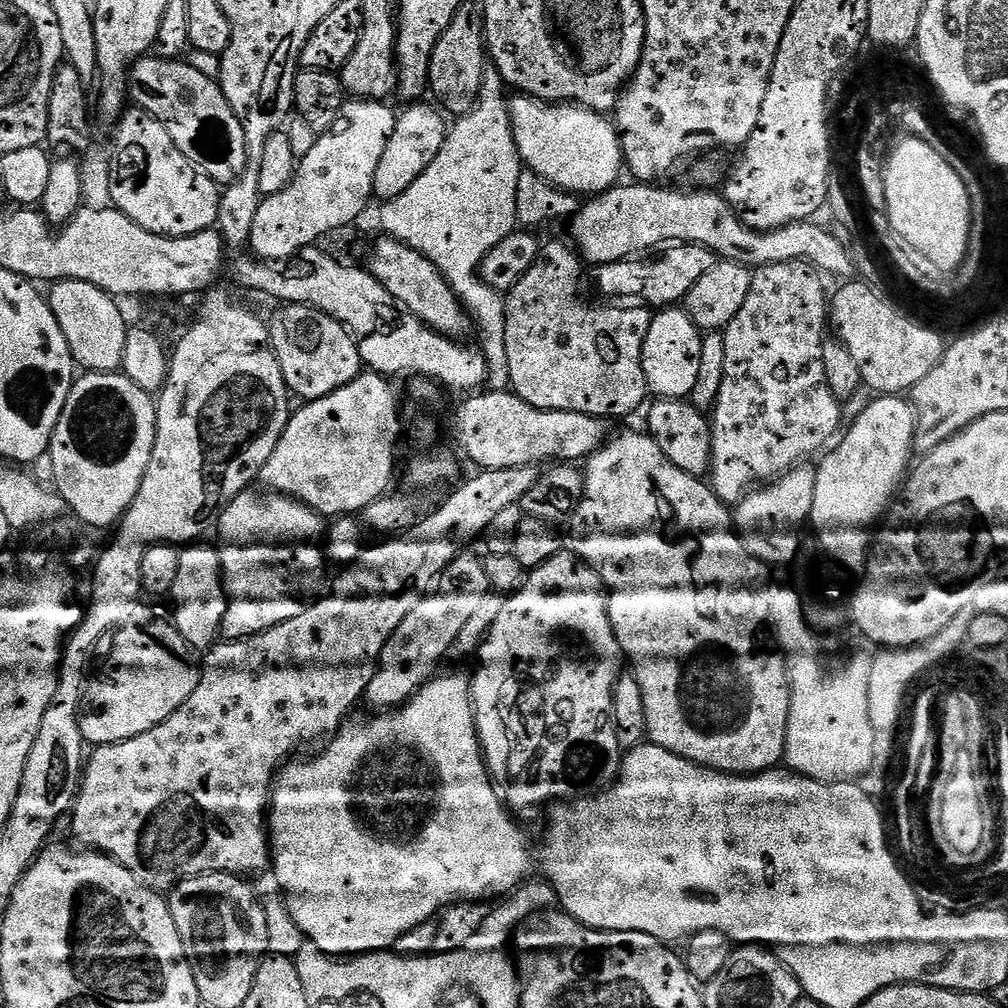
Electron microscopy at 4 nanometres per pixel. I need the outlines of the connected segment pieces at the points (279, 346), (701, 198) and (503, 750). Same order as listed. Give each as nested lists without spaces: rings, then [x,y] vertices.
[[[286,304],[277,309],[268,324],[268,334],[278,362],[282,366],[284,380],[295,395],[297,392],[301,396],[301,401],[307,402],[329,396],[331,392],[346,386],[354,377],[360,375],[362,371],[360,351],[352,338],[352,333],[343,324],[339,324],[326,313],[308,308],[304,304]]]
[[[639,182],[627,183],[628,184],[621,183],[619,186],[613,186],[609,188],[606,192],[601,192],[599,194],[593,195],[591,199],[589,199],[592,200],[589,202],[589,204],[586,204],[586,202],[584,202],[579,205],[579,212],[577,212],[576,215],[572,216],[570,220],[570,225],[572,225],[572,236],[570,235],[571,243],[574,245],[575,251],[579,253],[579,255],[583,257],[583,259],[587,261],[589,265],[591,265],[590,263],[592,263],[592,266],[599,266],[601,264],[613,264],[614,262],[618,262],[619,260],[630,260],[639,257],[641,254],[647,253],[649,250],[659,249],[661,245],[672,246],[678,244],[697,244],[698,246],[704,246],[710,249],[711,252],[716,253],[717,257],[719,257],[720,260],[729,260],[730,262],[734,262],[735,264],[741,264],[742,266],[746,266],[747,268],[751,268],[753,270],[757,268],[765,268],[766,266],[770,266],[771,264],[777,264],[778,262],[794,262],[795,260],[802,260],[804,261],[804,263],[811,264],[813,268],[819,270],[821,273],[824,274],[827,274],[827,272],[829,272],[829,274],[832,276],[844,276],[840,278],[848,278],[853,275],[854,271],[850,252],[842,248],[841,243],[831,236],[827,227],[822,226],[822,228],[819,228],[819,226],[816,225],[816,222],[787,224],[786,226],[782,226],[781,228],[774,229],[774,231],[772,232],[756,232],[753,228],[748,228],[744,225],[744,223],[738,218],[736,212],[733,211],[733,209],[731,208],[731,206],[729,206],[727,202],[725,202],[723,195],[721,195],[719,191],[692,190],[696,192],[675,192],[675,190],[672,188],[664,188],[668,186],[653,186],[651,184],[641,184]]]
[[[562,550],[542,566],[531,569],[523,577],[520,587],[505,600],[508,601],[497,610],[496,617],[488,628],[488,637],[480,644],[480,665],[477,666],[476,673],[471,673],[470,676],[472,713],[476,715],[476,732],[480,735],[480,749],[484,752],[484,764],[488,767],[488,775],[491,776],[500,799],[513,813],[528,812],[539,804],[548,806],[553,802],[571,802],[577,798],[595,796],[597,792],[611,788],[620,775],[622,763],[622,749],[612,718],[612,695],[620,673],[625,667],[626,657],[621,652],[620,643],[612,629],[604,581],[575,552]]]

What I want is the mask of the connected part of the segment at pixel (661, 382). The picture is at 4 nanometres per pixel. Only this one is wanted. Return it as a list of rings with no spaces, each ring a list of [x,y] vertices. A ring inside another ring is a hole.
[[[683,307],[665,308],[653,315],[646,342],[642,346],[642,370],[653,397],[661,400],[691,397],[694,382],[698,379],[698,362],[701,358],[702,333]]]

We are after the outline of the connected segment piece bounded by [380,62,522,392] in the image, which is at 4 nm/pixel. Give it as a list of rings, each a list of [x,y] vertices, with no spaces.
[[[485,63],[482,74],[482,86],[474,110],[459,117],[456,125],[448,128],[448,136],[438,150],[438,158],[422,170],[414,186],[398,198],[387,201],[380,212],[380,224],[383,231],[392,239],[418,250],[442,274],[442,278],[460,299],[464,311],[472,317],[475,331],[480,331],[482,351],[488,361],[487,387],[494,392],[503,392],[509,387],[508,363],[506,362],[506,314],[504,313],[504,296],[494,291],[480,279],[480,263],[511,232],[517,231],[518,223],[515,210],[515,195],[518,191],[518,180],[522,171],[522,161],[518,146],[512,133],[510,118],[510,92],[504,83],[502,74],[491,63]]]

